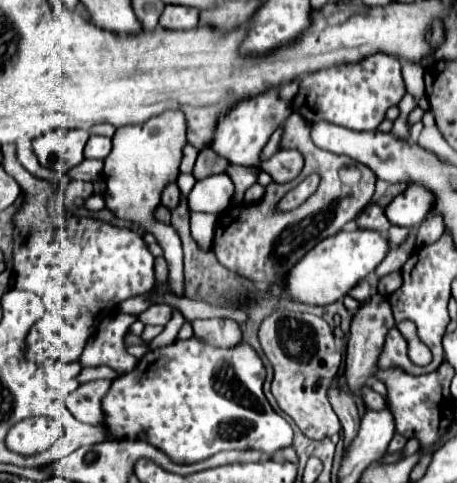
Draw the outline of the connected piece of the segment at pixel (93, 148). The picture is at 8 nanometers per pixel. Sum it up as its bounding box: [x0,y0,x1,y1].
[84,136,112,160]

